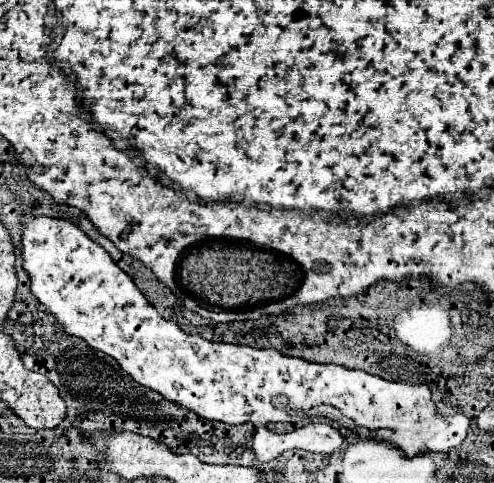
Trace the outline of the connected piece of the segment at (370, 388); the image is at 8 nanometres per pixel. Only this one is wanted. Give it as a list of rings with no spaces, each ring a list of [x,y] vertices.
[[[22,217],[20,221],[22,225],[22,257],[24,257],[24,269],[28,271],[30,275],[30,291],[32,295],[46,307],[46,311],[56,319],[56,323],[70,335],[74,337],[80,337],[84,339],[92,349],[96,351],[102,351],[106,355],[110,355],[112,359],[118,361],[118,365],[140,385],[144,387],[150,387],[152,391],[158,391],[164,399],[168,401],[174,401],[186,409],[192,409],[194,413],[198,413],[200,417],[204,419],[210,419],[210,421],[224,421],[224,423],[230,423],[230,425],[240,425],[240,423],[246,423],[246,421],[252,421],[256,427],[260,425],[266,425],[266,423],[272,423],[272,421],[290,421],[290,423],[298,423],[306,417],[324,417],[324,405],[330,405],[330,407],[336,407],[344,417],[352,419],[354,425],[358,427],[358,433],[370,433],[370,439],[386,439],[390,441],[392,445],[396,445],[398,449],[402,449],[408,457],[410,455],[418,455],[422,451],[448,451],[448,449],[454,449],[458,447],[464,439],[466,439],[466,433],[470,428],[470,420],[462,413],[454,414],[453,417],[442,417],[436,413],[434,409],[434,403],[430,399],[430,387],[426,383],[420,383],[420,385],[404,385],[404,383],[396,383],[382,379],[382,377],[376,375],[366,375],[364,371],[352,371],[352,369],[344,369],[340,365],[320,365],[320,363],[310,363],[306,359],[300,359],[300,357],[288,357],[288,355],[282,355],[278,351],[272,351],[272,349],[254,349],[254,347],[246,347],[246,345],[230,345],[230,343],[214,343],[214,341],[208,341],[204,337],[196,337],[196,335],[188,335],[188,333],[182,333],[182,329],[168,321],[168,319],[162,319],[158,315],[158,311],[154,307],[150,307],[150,303],[146,303],[146,297],[138,291],[138,287],[134,285],[132,277],[126,275],[114,261],[112,257],[106,253],[104,247],[100,247],[98,243],[94,243],[86,233],[82,233],[74,223],[66,221],[66,219],[54,219],[54,217]]]

